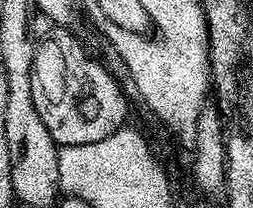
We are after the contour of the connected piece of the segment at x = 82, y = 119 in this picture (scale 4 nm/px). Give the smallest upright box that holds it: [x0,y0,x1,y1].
[31,27,129,145]

